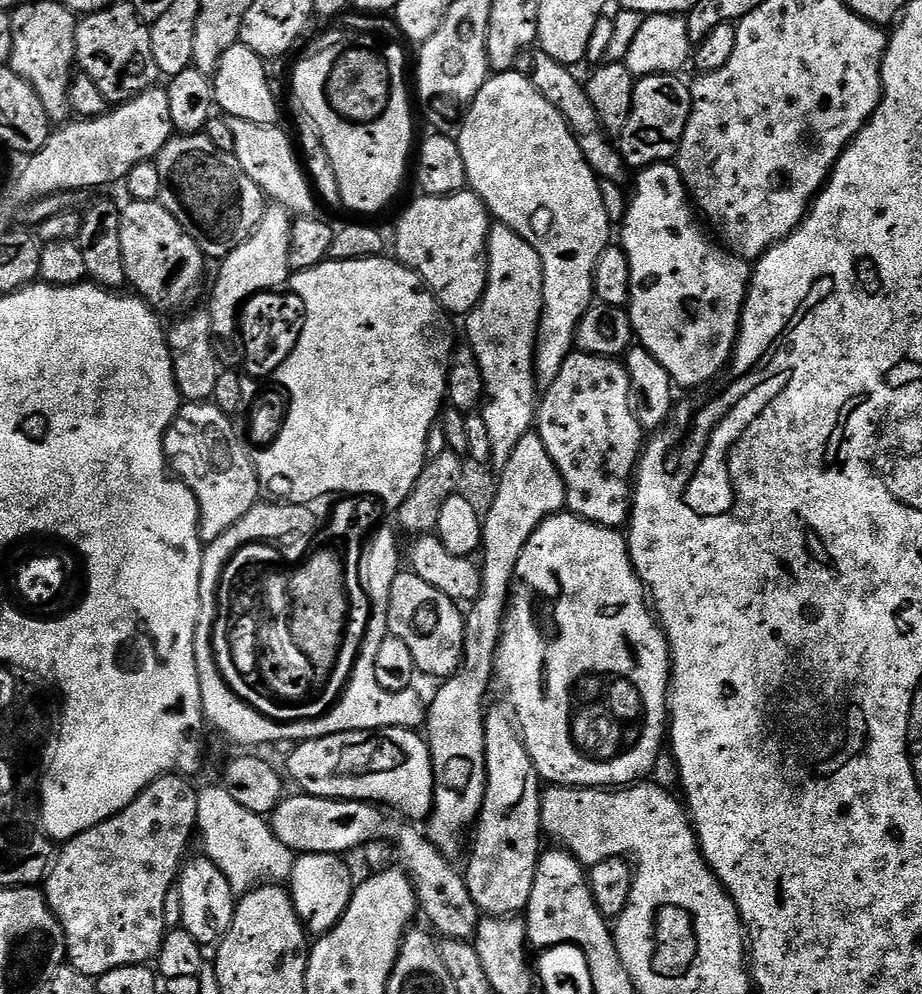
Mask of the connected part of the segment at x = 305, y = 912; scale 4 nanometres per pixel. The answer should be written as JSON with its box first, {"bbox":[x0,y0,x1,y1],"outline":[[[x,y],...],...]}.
{"bbox":[290,854,354,938],"outline":[[[300,854],[296,858],[290,881],[290,895],[298,918],[316,938],[332,929],[342,914],[346,914],[346,906],[350,906],[354,879],[352,880],[351,870],[340,860],[343,859],[339,855],[330,854]]]}

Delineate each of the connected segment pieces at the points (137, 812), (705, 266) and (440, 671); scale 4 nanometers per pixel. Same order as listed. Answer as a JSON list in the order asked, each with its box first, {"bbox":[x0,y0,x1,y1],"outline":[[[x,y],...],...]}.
[{"bbox":[42,774,198,978],"outline":[[[175,774],[159,776],[150,786],[146,786],[146,790],[142,790],[142,794],[138,794],[138,798],[134,798],[134,802],[130,802],[130,806],[126,806],[121,812],[114,814],[109,820],[102,821],[98,826],[78,834],[57,851],[56,859],[53,860],[51,868],[48,869],[47,876],[42,881],[42,891],[44,901],[48,903],[50,910],[55,914],[62,926],[64,937],[66,938],[66,950],[68,951],[66,960],[75,972],[80,972],[84,976],[99,978],[110,970],[118,970],[122,966],[148,964],[155,961],[156,955],[160,952],[166,931],[163,920],[166,894],[169,894],[172,889],[177,887],[180,869],[189,855],[188,843],[191,842],[192,836],[194,840],[194,833],[197,831],[198,802],[196,797],[198,792],[195,787],[192,789],[188,784],[191,783],[185,777]]]},{"bbox":[618,163,750,390],"outline":[[[675,163],[651,164],[649,168],[639,169],[635,176],[636,185],[632,188],[632,201],[629,202],[628,209],[624,212],[624,221],[621,224],[619,221],[618,224],[618,244],[619,247],[624,249],[624,254],[630,264],[630,298],[626,305],[626,311],[629,318],[632,319],[632,331],[639,347],[650,350],[650,354],[654,354],[654,358],[658,358],[658,362],[662,362],[662,366],[666,366],[673,385],[680,387],[681,384],[682,387],[688,388],[684,390],[696,390],[709,382],[715,381],[727,369],[732,359],[732,352],[736,348],[736,340],[740,336],[740,316],[744,313],[744,300],[748,297],[750,264],[749,261],[733,256],[727,248],[719,243],[713,242],[711,244],[704,237],[703,230],[696,225],[698,216],[690,203],[689,190],[684,184],[684,179],[680,177],[680,172],[677,170]]]},{"bbox":[388,570,465,682],"outline":[[[402,570],[390,586],[388,607],[388,631],[402,638],[410,649],[416,663],[417,673],[437,676],[443,682],[461,671],[464,658],[464,617],[465,613],[446,594],[434,590],[430,582],[422,582],[418,574]]]}]

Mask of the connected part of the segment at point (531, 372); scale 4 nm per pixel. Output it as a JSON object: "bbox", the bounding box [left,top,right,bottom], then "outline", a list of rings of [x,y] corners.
{"bbox":[466,223,542,466],"outline":[[[493,223],[488,229],[488,285],[480,305],[469,312],[466,317],[468,323],[467,347],[472,349],[478,358],[478,366],[482,370],[484,379],[484,398],[482,401],[482,415],[486,422],[486,434],[490,434],[491,463],[502,466],[514,454],[514,446],[518,446],[522,434],[533,431],[536,410],[538,407],[538,389],[536,386],[536,334],[538,322],[542,314],[542,262],[530,246],[514,230],[504,224]]]}

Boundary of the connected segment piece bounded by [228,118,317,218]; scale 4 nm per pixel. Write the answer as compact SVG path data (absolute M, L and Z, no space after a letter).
M231 118L228 125L234 134L231 155L236 157L240 169L264 191L265 197L273 205L285 208L293 217L313 215L317 209L312 184L292 149L291 138L280 129L281 125L246 122L242 118Z

